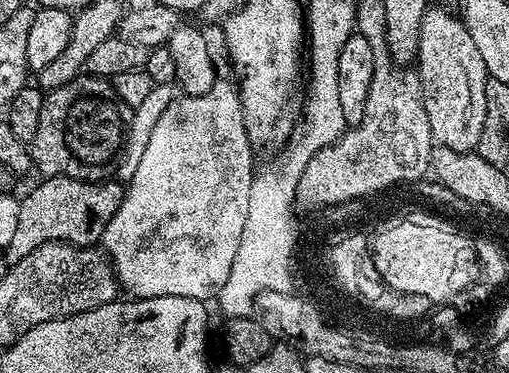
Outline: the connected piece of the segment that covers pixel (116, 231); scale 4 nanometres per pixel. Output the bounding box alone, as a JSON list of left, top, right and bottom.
[101,79,256,302]

